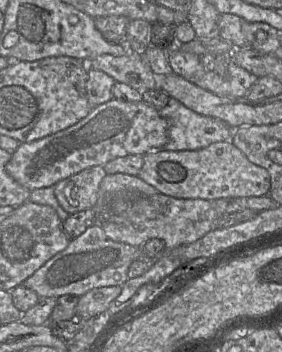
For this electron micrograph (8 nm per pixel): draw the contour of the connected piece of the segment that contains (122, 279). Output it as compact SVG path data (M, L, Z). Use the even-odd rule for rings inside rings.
M93 224L81 235L72 239L68 246L42 265L23 282L23 286L34 291L39 297L58 298L62 295L80 297L98 287L122 286L127 280L127 271L135 260L147 256L138 247L109 239L100 225Z

